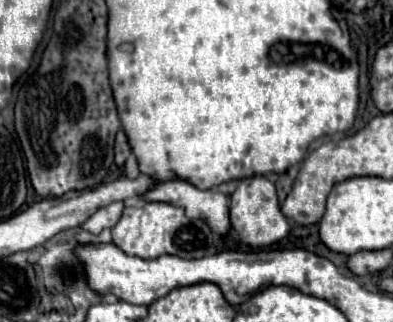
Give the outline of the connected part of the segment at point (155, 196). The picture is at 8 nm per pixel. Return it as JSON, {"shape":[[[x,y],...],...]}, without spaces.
{"shape":[[[159,181],[155,189],[145,193],[147,201],[165,201],[185,209],[189,219],[203,219],[211,225],[217,235],[227,235],[229,223],[229,203],[223,193],[201,191],[187,181]]]}

